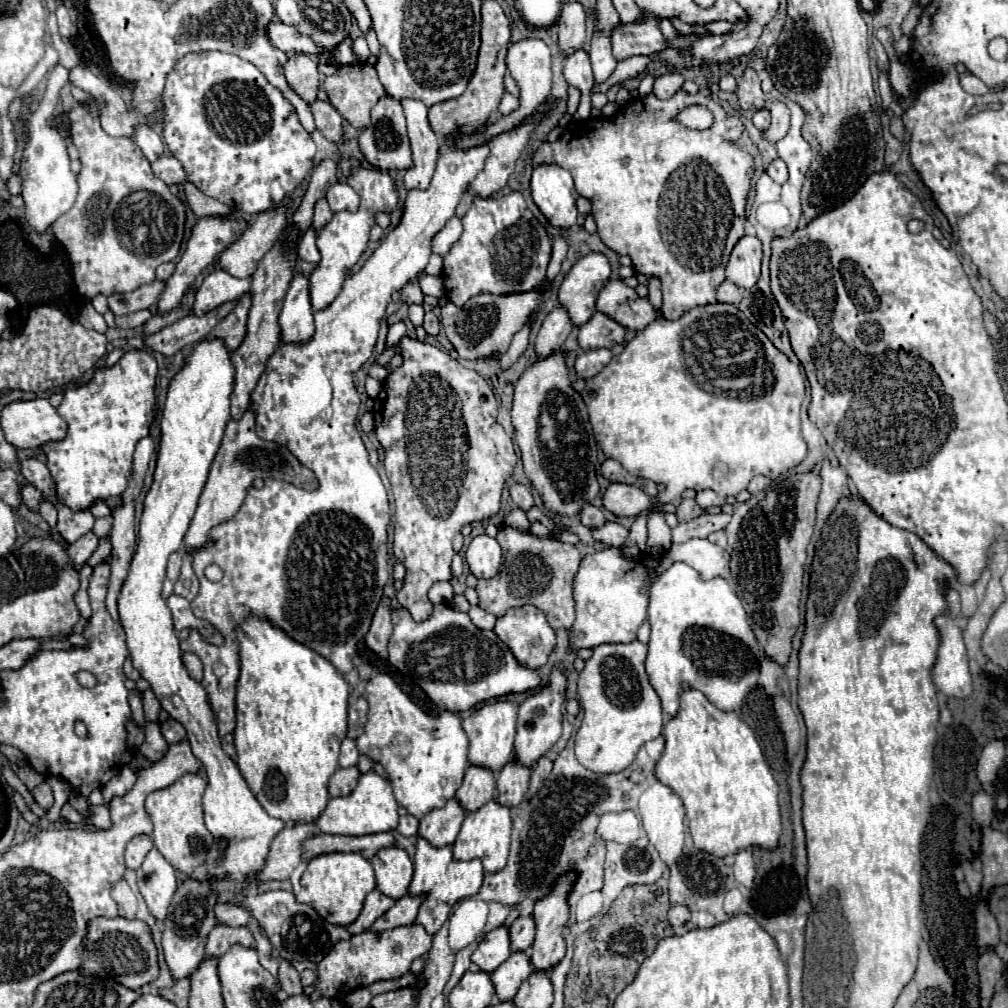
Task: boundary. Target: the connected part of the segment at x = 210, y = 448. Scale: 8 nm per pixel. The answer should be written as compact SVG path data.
M202 340L202 342L198 342L194 346L190 358L186 360L184 368L170 382L166 406L164 406L162 420L160 420L162 440L160 440L160 448L158 448L158 462L156 462L154 482L152 482L152 486L150 486L150 490L144 498L144 510L142 510L142 518L140 518L140 532L138 532L140 540L138 540L134 558L130 562L128 576L126 576L126 580L122 584L122 590L120 590L120 596L118 596L120 624L126 632L126 642L128 642L128 648L130 648L132 664L140 672L140 676L150 684L150 688L156 694L160 706L174 720L178 720L186 728L190 748L192 748L194 756L202 762L202 766L206 770L206 776L208 776L208 786L206 786L202 804L204 804L206 828L214 836L214 842L208 850L208 856L206 856L204 864L206 864L206 870L208 870L208 880L212 880L212 882L220 882L220 880L248 882L250 878L260 876L260 872L266 866L270 844L276 838L276 834L284 828L284 822L280 822L280 820L266 814L266 810L260 806L260 802L256 800L256 796L248 788L240 768L222 750L220 736L218 736L216 714L210 706L208 692L200 682L196 682L188 674L188 670L182 662L182 650L180 650L180 642L178 642L178 636L174 632L174 626L172 626L172 614L166 606L166 600L162 598L162 582L166 578L168 556L172 552L178 552L178 548L182 544L182 538L184 538L184 534L190 526L190 520L192 520L194 512L196 512L198 496L204 488L212 458L216 456L216 450L222 442L226 424L230 420L232 382L234 382L234 368L232 368L232 362L230 362L230 352L226 350L226 346L220 340Z

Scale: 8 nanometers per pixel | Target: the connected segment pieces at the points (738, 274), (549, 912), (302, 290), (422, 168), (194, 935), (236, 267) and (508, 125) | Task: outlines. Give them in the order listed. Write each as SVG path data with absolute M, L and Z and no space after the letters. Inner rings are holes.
M742 236L734 246L726 278L740 288L752 288L760 280L760 262L762 262L762 244L756 236Z
M564 878L564 882L556 886L556 894L548 894L544 902L536 902L534 906L536 938L530 950L534 970L550 970L566 954L562 928L568 922L568 904L564 898L564 894L568 894L568 882L572 882L572 878Z
M294 276L284 298L278 318L280 338L284 344L306 344L314 336L314 318L310 310L308 278Z
M404 100L402 108L408 120L408 138L412 146L414 166L404 174L406 190L426 190L430 186L436 160L440 154L440 138L432 132L428 124L428 108L418 100Z
M194 878L180 882L174 900L168 908L168 918L164 920L164 932L162 932L164 960L174 982L188 978L200 966L204 956L204 942L210 930L214 928L214 914L212 914L214 906L216 906L216 896L214 896L212 882L208 880L198 882Z
M286 208L258 214L254 224L250 224L240 234L240 238L218 256L218 268L236 278L250 278L258 262L280 238L280 232L286 224L288 224Z
M526 38L526 40L520 40L516 44L510 44L508 56L506 56L506 64L508 64L508 70L510 70L512 78L516 80L516 84L520 88L520 96L518 96L520 108L516 108L514 112L510 112L506 116L498 116L496 120L488 122L482 132L476 132L476 134L470 134L470 136L454 140L456 148L470 150L470 148L482 146L482 144L490 142L492 138L518 128L520 124L530 120L546 104L546 100L550 96L550 90L552 90L552 66L550 66L550 50L548 50L548 46L542 40L538 40L538 38Z

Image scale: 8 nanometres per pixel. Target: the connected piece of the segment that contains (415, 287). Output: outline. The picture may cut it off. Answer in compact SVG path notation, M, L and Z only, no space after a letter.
M414 276L412 280L408 280L406 284L404 284L404 288L400 290L400 300L404 302L404 304L422 304L424 302L424 294L422 294L422 290L420 290L420 278L418 276Z

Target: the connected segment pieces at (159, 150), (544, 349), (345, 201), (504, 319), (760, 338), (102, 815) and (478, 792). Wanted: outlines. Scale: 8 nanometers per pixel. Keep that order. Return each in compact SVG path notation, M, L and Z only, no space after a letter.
M138 126L138 130L136 130L136 134L132 136L132 140L142 148L144 156L146 156L150 162L156 162L156 160L164 154L166 144L162 142L162 138L160 138L150 126Z
M556 306L544 318L542 328L536 336L536 356L540 360L544 360L544 358L552 356L554 352L558 352L564 346L570 332L572 332L572 322L570 322L566 310L562 306Z
M336 182L328 192L326 192L326 198L328 198L328 204L330 204L330 210L332 212L342 212L342 210L348 210L348 212L356 212L358 210L358 194L354 192L354 188L346 182Z
M532 290L528 294L508 294L508 296L494 296L494 294L480 294L470 298L462 308L456 308L450 300L442 306L442 328L448 340L454 344L456 352L466 360L476 358L490 358L492 354L504 352L512 340L512 336L522 328L528 314L538 310L542 304L542 292Z
M710 304L710 306L696 306L692 310L688 310L682 318L678 320L666 320L666 318L658 318L654 322L650 322L644 330L640 330L626 346L624 352L614 356L612 362L594 378L586 380L586 388L582 392L582 398L586 402L588 408L588 418L590 424L594 428L594 436L596 442L602 446L604 456L612 458L616 462L620 462L632 476L638 478L648 478L654 480L658 484L664 484L666 490L658 494L660 502L664 504L674 504L678 506L682 500L682 492L686 488L692 490L714 490L720 496L734 496L740 490L744 490L750 482L752 476L756 474L764 474L772 480L776 480L782 472L790 470L792 466L798 466L804 456L806 456L806 442L800 436L800 404L804 400L804 378L798 370L798 366L794 366L768 338L762 330L758 330L736 306L732 304Z
M92 806L92 810L94 810L94 816L88 818L88 822L92 822L96 828L108 830L112 826L112 818L110 818L108 808L104 808L104 806Z
M468 766L464 774L464 782L456 792L456 800L466 812L476 812L480 810L480 806L490 802L494 794L496 794L494 774L478 766Z

